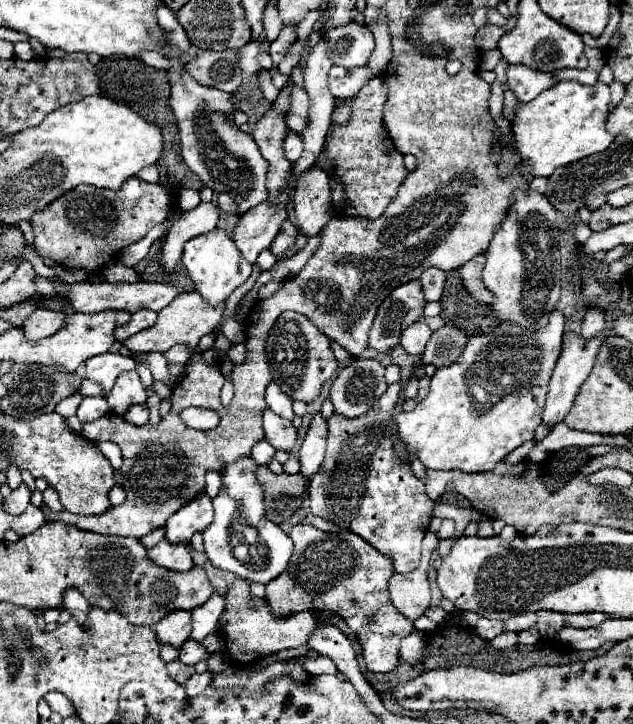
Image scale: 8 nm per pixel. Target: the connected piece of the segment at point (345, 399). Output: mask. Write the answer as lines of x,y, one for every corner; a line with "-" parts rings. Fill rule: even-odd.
356,358
338,372
330,390
330,400
338,414
354,418
366,414
386,388
384,366
378,360

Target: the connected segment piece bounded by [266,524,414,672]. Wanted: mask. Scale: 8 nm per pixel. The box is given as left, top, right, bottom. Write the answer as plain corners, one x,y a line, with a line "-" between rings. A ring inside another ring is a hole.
298,524
290,530
288,536
294,542
294,554
290,558
286,572
266,584
268,606
276,614
282,614
282,616
298,612
298,610
330,610
330,612
340,614
346,620
346,624
350,626
350,630
356,634
362,646
362,654
364,654
364,662
368,670
370,672
394,670
400,660
400,642
408,634
414,632
414,626
412,622
406,622
406,618
402,618
402,614
398,614
398,610
394,610
394,604
390,602
388,580
394,574
392,560
380,554
374,546
370,546
366,540
362,540
360,536
352,532
326,534
326,532
316,530
314,526

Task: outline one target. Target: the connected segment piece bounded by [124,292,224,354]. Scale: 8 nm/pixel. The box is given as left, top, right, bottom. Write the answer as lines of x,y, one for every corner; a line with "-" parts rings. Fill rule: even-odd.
198,292
178,294
178,298
174,298
174,302
170,302
164,310
158,312
158,322
150,330
142,330
138,336
128,338
128,342
124,342
124,346
130,352
146,354
146,352
152,352
152,348
158,350
158,352
166,352
174,344
188,344
192,348
192,354
194,354
200,336
208,334
208,330
214,330
218,326
222,310
224,310
224,304
210,306
-
156,342
164,342
164,344
156,344

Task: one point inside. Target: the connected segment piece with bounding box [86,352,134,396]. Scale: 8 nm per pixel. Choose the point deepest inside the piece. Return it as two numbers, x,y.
103,369

